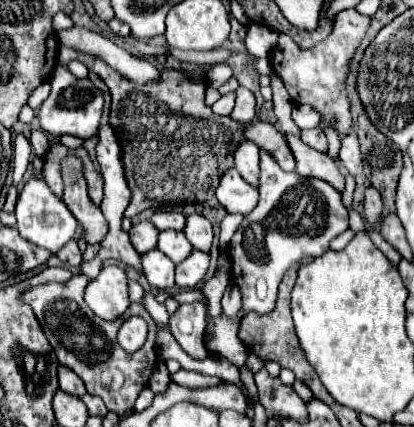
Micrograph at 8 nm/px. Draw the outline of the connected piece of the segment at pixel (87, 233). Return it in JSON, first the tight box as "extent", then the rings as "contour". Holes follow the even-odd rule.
{"extent":[61,153,108,244],"contour":[[[69,153],[61,163],[61,175],[64,183],[64,204],[72,212],[72,216],[78,220],[78,224],[84,230],[84,242],[86,244],[100,244],[106,236],[108,224],[100,212],[98,206],[92,204],[88,196],[87,182],[82,174],[82,162]],[[77,166],[81,167],[80,174]]]}

